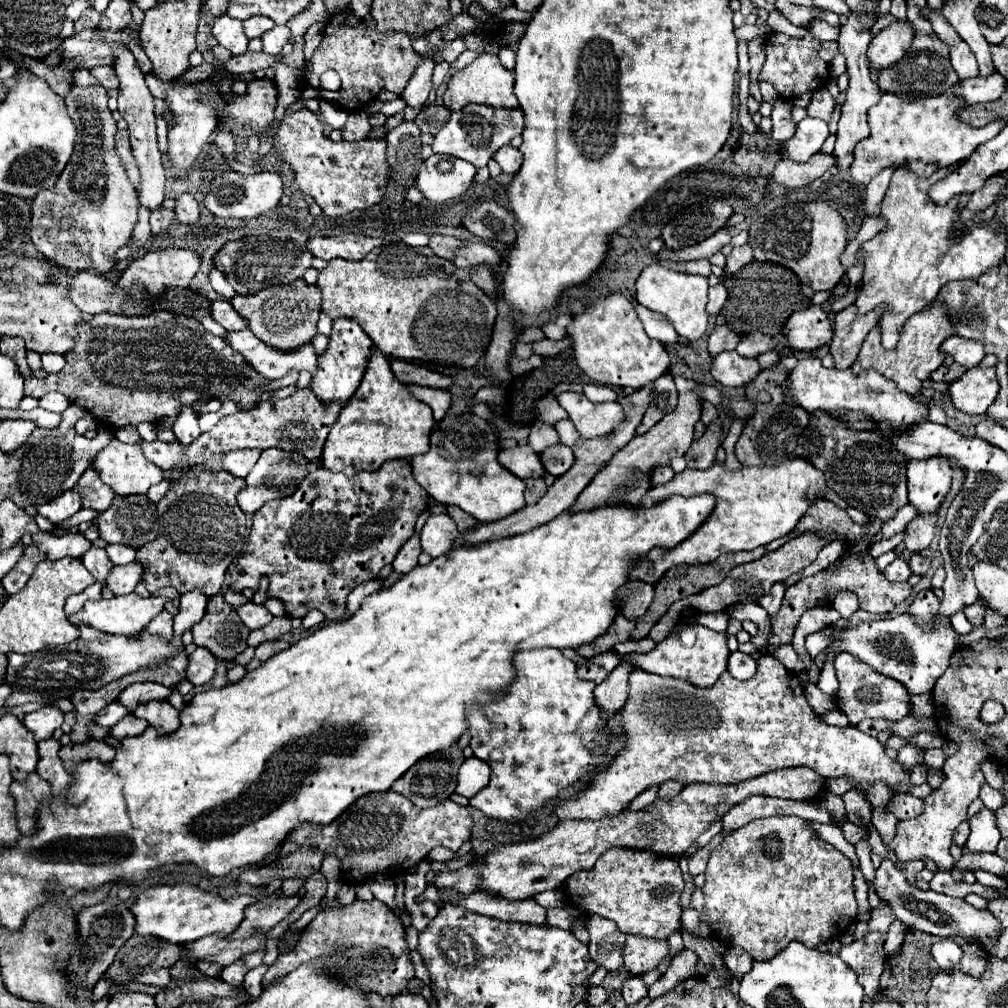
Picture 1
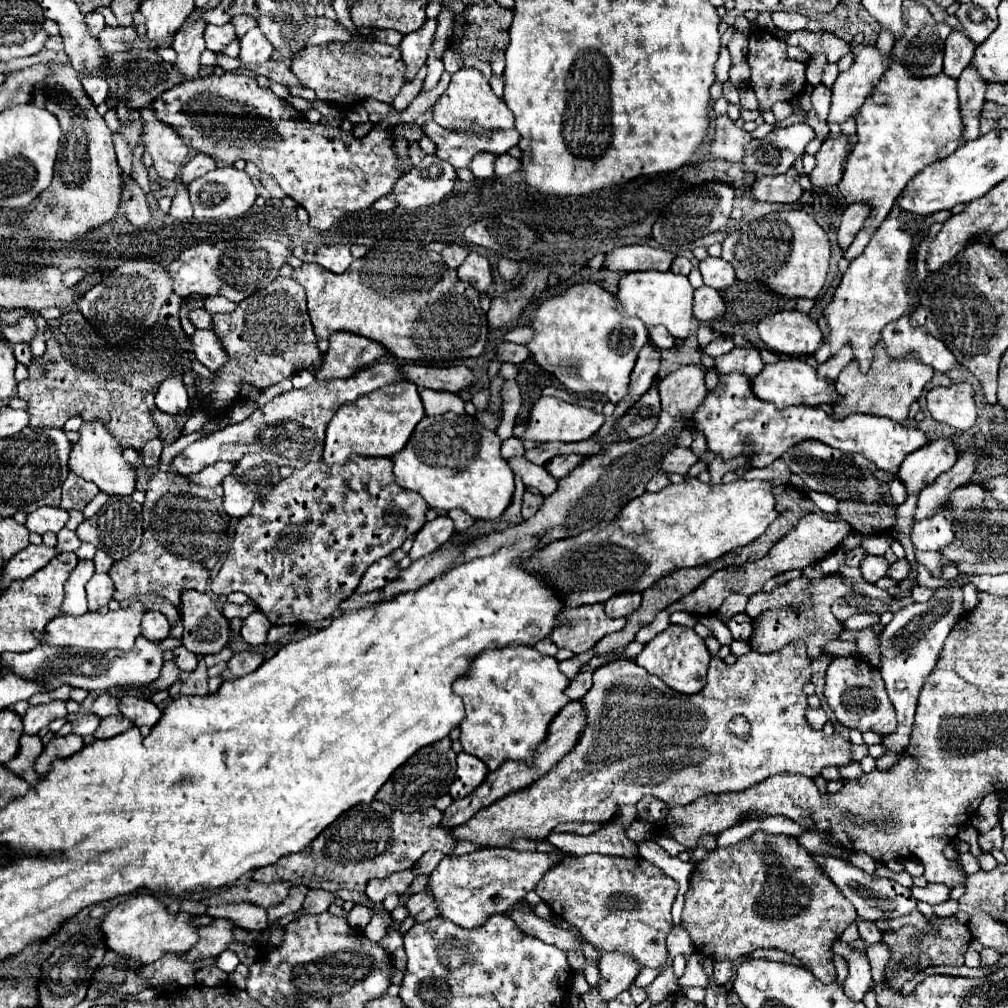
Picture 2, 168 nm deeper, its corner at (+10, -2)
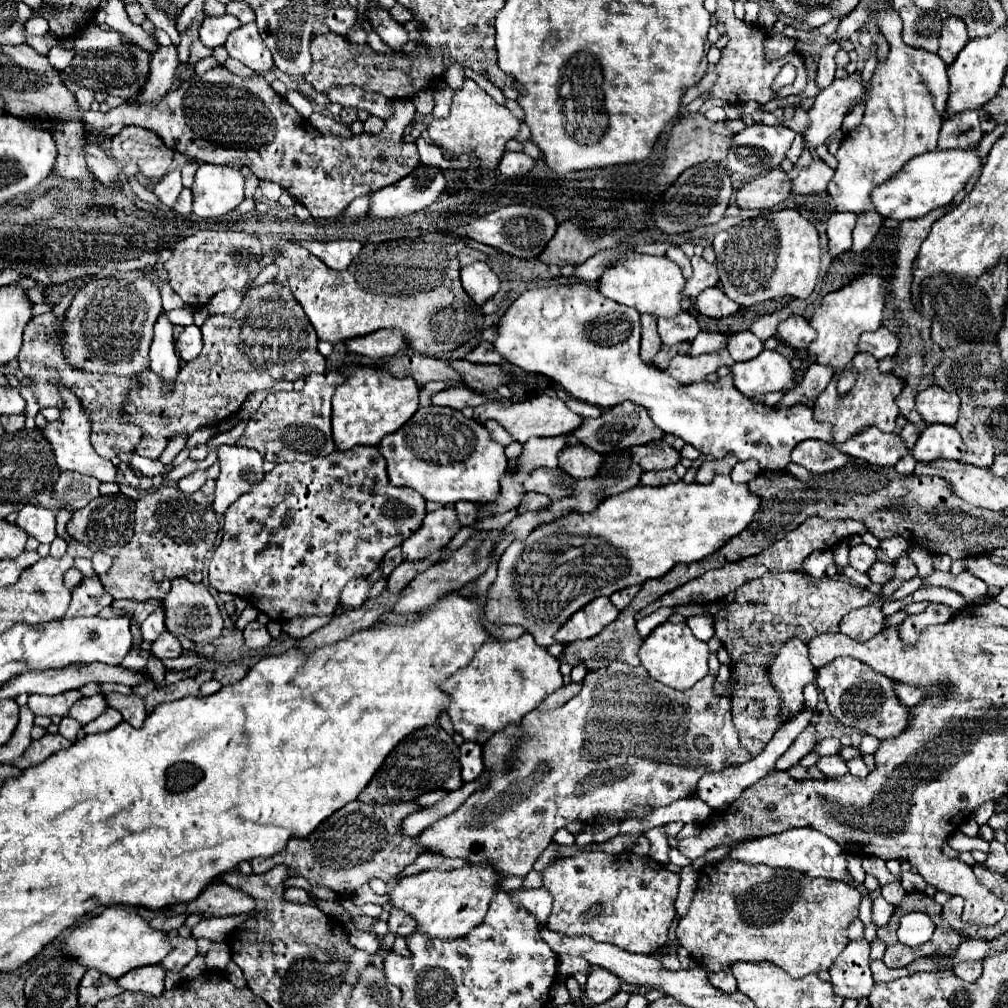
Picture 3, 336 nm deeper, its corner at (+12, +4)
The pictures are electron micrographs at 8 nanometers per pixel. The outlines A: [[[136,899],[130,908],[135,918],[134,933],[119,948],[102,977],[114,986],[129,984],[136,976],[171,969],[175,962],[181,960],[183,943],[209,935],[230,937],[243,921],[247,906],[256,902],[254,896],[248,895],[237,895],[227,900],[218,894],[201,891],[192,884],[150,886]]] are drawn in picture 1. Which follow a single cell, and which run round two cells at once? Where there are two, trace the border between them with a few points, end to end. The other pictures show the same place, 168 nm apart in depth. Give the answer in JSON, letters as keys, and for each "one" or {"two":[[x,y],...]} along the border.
{"A":{"two":[[133,933],[144,937],[153,936],[168,943],[181,945]]}}

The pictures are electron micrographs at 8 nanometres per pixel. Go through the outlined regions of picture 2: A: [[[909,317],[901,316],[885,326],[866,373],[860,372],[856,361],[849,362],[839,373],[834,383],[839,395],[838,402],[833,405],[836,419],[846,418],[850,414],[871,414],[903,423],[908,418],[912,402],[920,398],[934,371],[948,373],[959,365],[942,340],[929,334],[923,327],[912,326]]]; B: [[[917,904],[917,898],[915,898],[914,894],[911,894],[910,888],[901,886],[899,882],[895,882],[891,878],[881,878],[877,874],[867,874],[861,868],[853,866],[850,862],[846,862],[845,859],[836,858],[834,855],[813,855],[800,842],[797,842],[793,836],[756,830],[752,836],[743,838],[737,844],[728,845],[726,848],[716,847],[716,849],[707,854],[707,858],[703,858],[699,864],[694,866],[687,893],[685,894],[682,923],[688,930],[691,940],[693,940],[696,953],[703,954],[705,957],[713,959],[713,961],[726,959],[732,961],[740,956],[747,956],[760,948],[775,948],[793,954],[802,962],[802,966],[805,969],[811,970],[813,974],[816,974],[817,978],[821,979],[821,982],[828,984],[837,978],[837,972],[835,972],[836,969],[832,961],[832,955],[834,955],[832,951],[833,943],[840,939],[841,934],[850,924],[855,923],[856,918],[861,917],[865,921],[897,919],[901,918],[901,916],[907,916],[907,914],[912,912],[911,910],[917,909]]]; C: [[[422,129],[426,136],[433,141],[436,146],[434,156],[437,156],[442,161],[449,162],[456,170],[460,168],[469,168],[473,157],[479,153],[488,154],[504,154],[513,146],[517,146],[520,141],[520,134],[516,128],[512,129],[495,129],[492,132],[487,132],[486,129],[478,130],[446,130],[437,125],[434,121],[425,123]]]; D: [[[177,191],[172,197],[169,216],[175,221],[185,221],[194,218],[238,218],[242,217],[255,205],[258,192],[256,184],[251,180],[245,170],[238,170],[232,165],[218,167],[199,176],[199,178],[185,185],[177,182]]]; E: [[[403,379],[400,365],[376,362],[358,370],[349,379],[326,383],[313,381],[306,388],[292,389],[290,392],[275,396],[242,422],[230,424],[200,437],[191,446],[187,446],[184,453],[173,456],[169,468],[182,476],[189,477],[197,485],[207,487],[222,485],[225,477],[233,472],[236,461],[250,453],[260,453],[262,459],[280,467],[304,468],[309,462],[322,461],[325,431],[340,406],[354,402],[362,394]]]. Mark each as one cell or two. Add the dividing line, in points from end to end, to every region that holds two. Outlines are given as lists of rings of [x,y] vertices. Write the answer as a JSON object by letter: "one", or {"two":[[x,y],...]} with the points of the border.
{"A":{"two":[[881,340],[892,357],[902,358],[915,354],[934,370]]},"B":{"two":[[814,855],[813,859],[818,867],[840,890],[855,909],[858,916]]},"C":"one","D":{"two":[[186,185],[190,201],[194,216]]},"E":{"two":[[235,463],[228,460],[219,460],[187,476]]}}

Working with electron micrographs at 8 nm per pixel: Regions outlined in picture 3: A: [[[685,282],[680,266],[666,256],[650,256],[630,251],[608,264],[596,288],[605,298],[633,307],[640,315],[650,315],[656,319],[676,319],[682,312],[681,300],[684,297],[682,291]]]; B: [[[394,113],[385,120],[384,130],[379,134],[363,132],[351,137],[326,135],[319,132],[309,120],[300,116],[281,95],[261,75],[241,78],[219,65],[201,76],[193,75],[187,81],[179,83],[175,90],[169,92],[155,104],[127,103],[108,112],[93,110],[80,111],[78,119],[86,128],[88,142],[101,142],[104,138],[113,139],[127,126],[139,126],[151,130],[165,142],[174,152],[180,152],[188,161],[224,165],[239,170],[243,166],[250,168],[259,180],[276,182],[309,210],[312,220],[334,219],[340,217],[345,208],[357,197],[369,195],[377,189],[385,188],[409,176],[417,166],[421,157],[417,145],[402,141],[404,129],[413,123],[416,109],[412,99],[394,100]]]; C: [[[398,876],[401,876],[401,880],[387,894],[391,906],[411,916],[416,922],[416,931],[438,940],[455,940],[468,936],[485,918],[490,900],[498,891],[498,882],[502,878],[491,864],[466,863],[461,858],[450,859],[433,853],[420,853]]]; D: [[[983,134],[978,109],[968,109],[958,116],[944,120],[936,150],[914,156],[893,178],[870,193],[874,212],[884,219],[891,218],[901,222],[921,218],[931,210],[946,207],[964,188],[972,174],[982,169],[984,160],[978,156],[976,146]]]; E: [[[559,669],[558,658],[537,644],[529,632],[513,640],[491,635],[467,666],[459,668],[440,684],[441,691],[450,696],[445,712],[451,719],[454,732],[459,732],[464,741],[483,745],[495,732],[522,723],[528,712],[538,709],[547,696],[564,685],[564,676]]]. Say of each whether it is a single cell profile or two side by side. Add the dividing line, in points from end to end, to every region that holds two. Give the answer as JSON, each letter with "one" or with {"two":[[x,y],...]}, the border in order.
{"A":"one","B":"one","C":{"two":[[467,865],[450,870],[426,869],[401,878]]},"D":{"two":[[975,147],[955,148],[936,150]]},"E":"one"}

